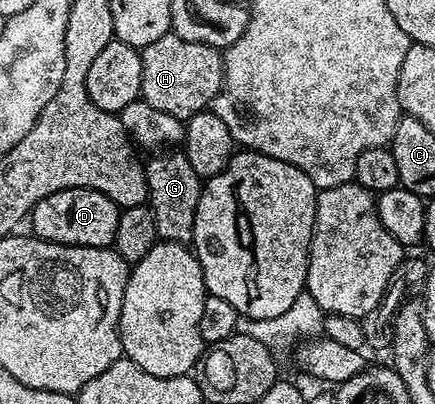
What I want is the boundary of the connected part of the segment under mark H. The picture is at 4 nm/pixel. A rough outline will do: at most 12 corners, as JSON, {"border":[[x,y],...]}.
{"border":[[169,33],[140,50],[140,98],[187,120],[224,83],[210,44]]}

